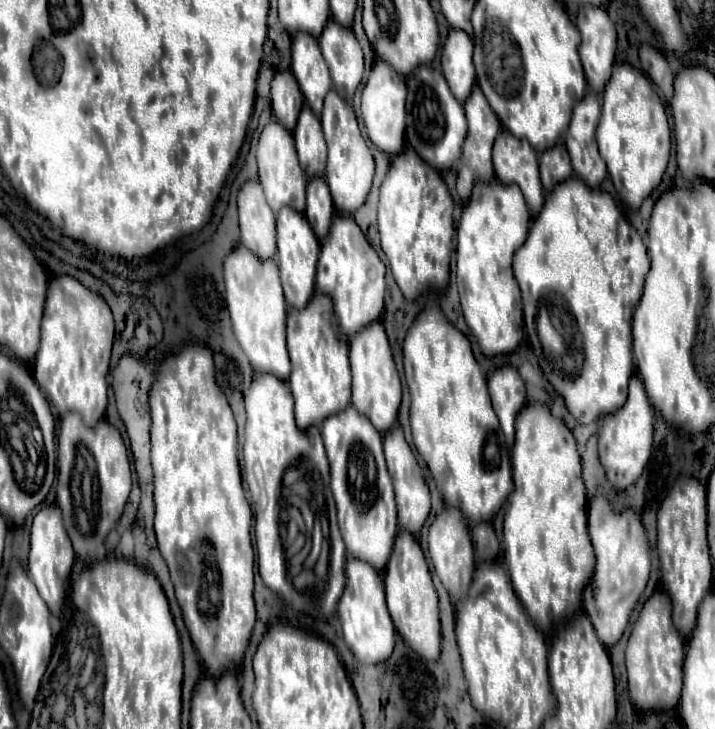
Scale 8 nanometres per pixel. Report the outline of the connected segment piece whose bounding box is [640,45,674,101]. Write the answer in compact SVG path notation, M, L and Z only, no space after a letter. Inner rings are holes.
M644 45L640 49L640 61L642 61L642 69L646 71L648 79L660 89L660 95L670 101L672 93L674 93L674 73L670 71L670 65L666 61L666 57L662 57L656 49L652 49L650 45Z

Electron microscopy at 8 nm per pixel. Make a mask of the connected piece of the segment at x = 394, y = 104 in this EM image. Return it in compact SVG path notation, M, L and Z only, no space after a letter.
M376 61L368 83L362 91L362 121L370 141L386 155L400 155L404 149L404 125L406 125L406 83L404 79L384 61Z

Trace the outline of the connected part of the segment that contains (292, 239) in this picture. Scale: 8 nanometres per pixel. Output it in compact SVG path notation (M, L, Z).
M282 207L278 213L278 227L276 227L276 237L278 237L278 269L280 269L280 279L284 287L284 297L288 307L306 307L306 303L314 295L314 267L318 263L318 253L320 253L320 243L306 223L306 217L290 207Z

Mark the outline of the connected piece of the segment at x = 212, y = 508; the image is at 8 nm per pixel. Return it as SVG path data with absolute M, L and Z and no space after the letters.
M188 345L160 365L150 393L150 409L158 547L168 563L176 599L198 659L204 671L218 679L224 671L242 663L254 627L254 549L250 537L252 511L244 497L238 465L236 421L224 393L216 385L212 351L206 345Z

